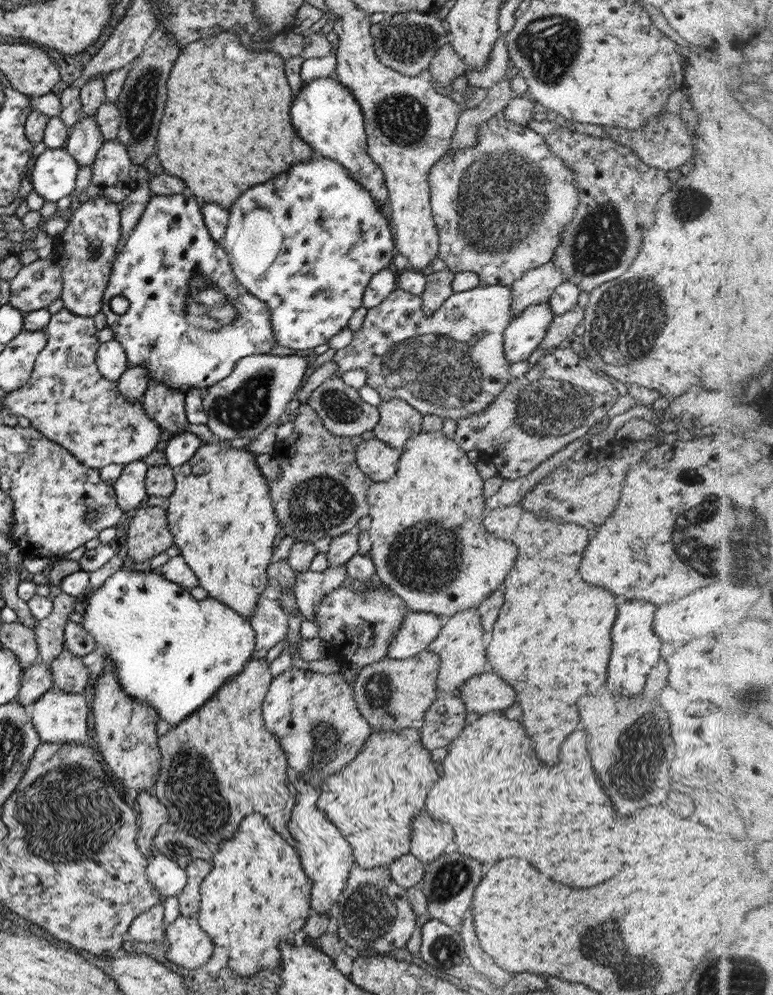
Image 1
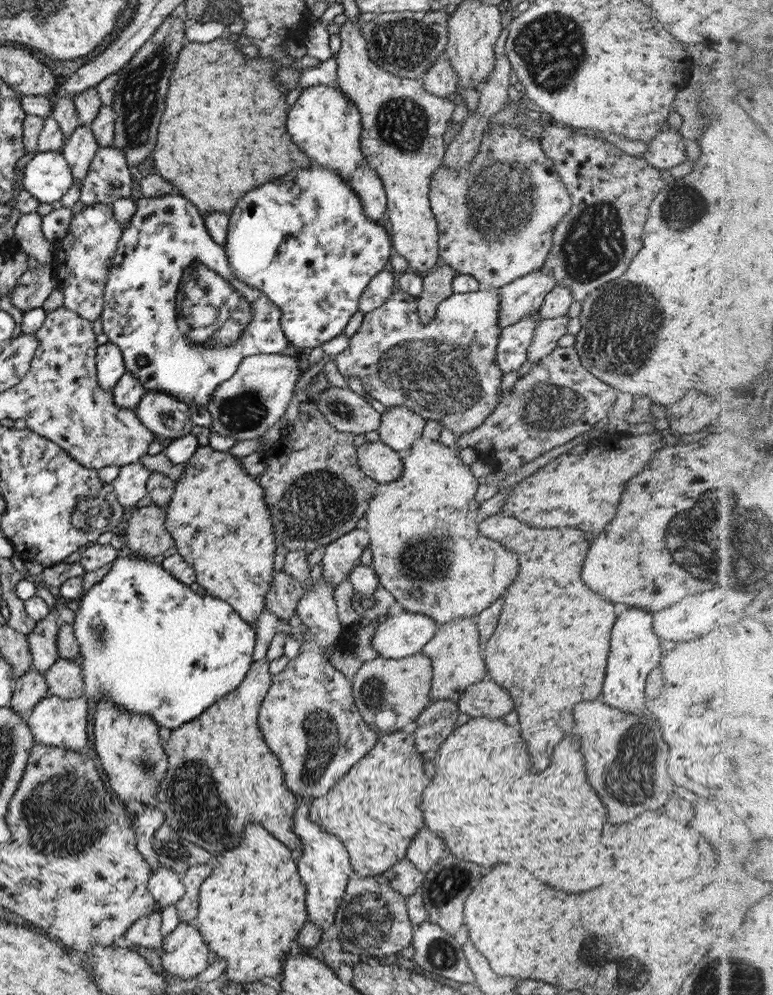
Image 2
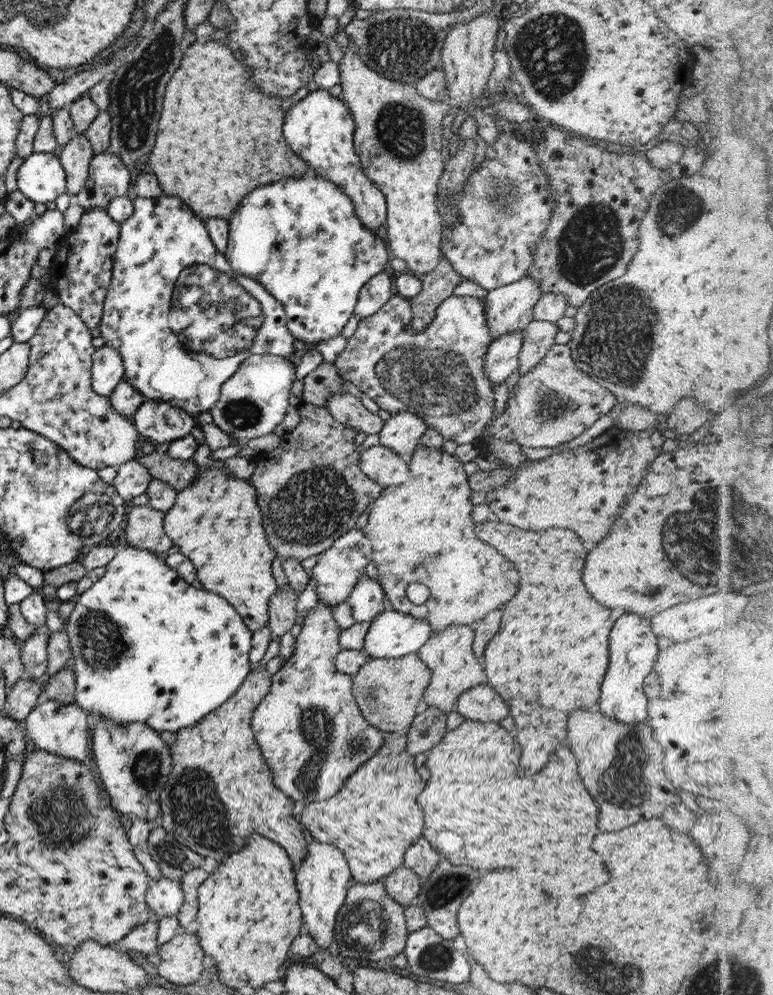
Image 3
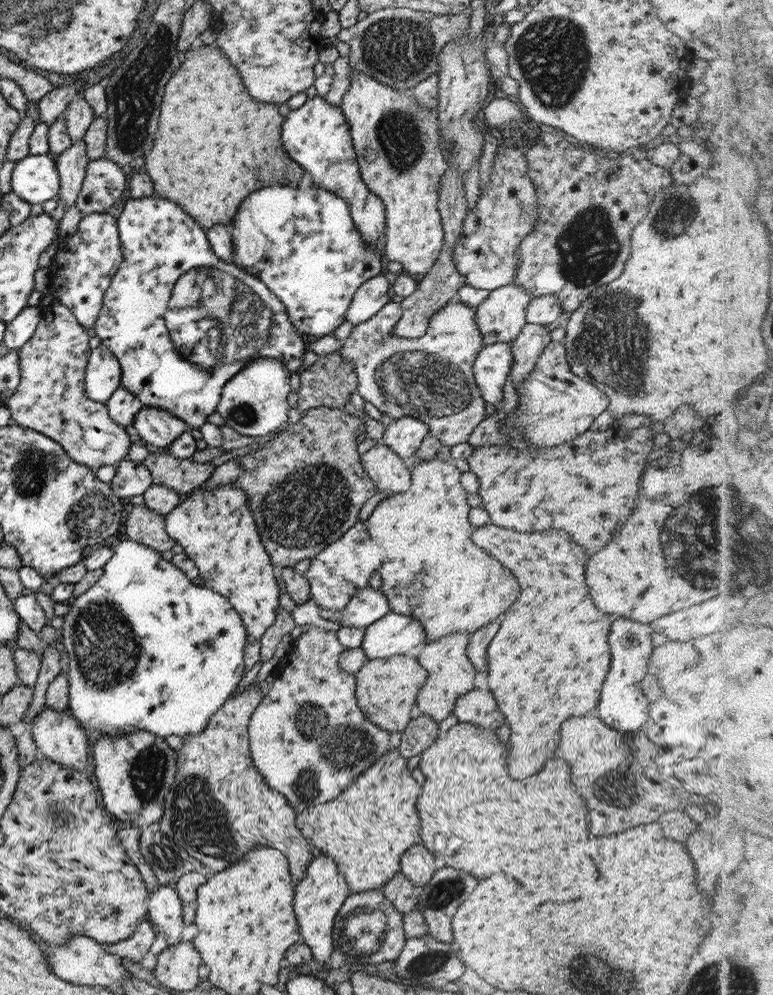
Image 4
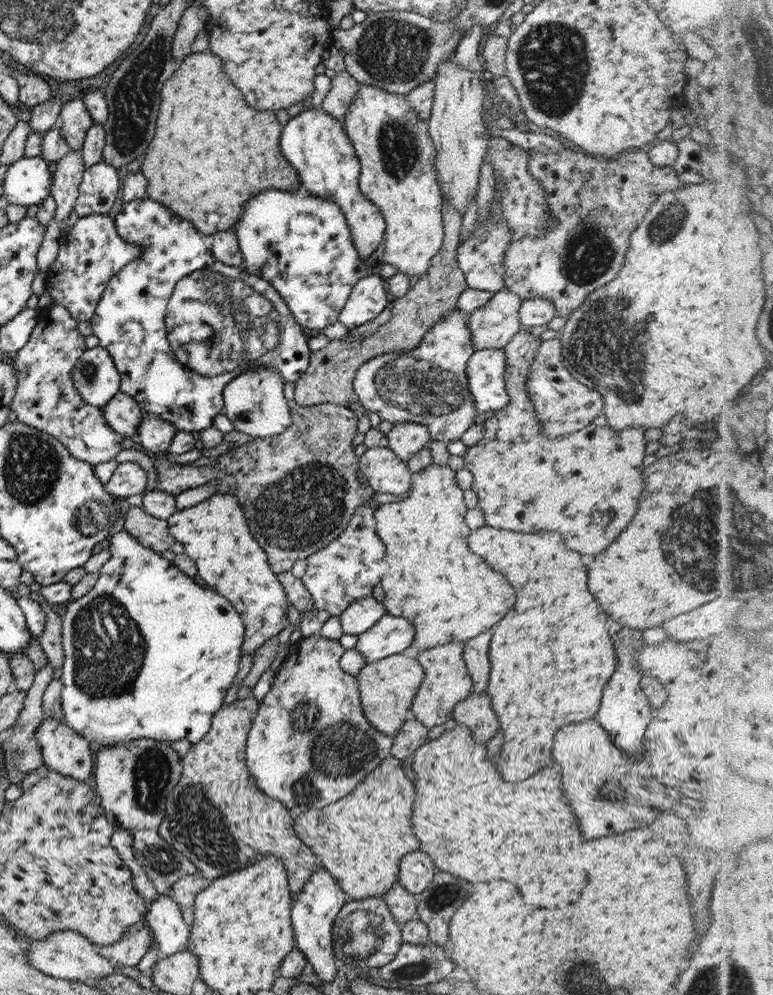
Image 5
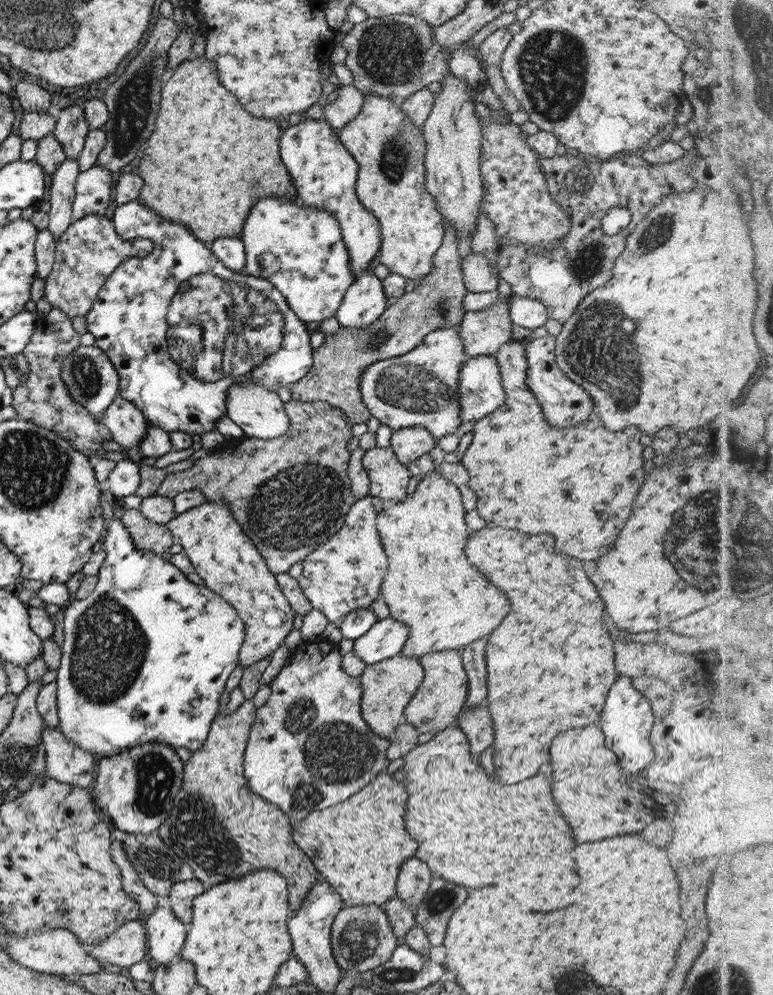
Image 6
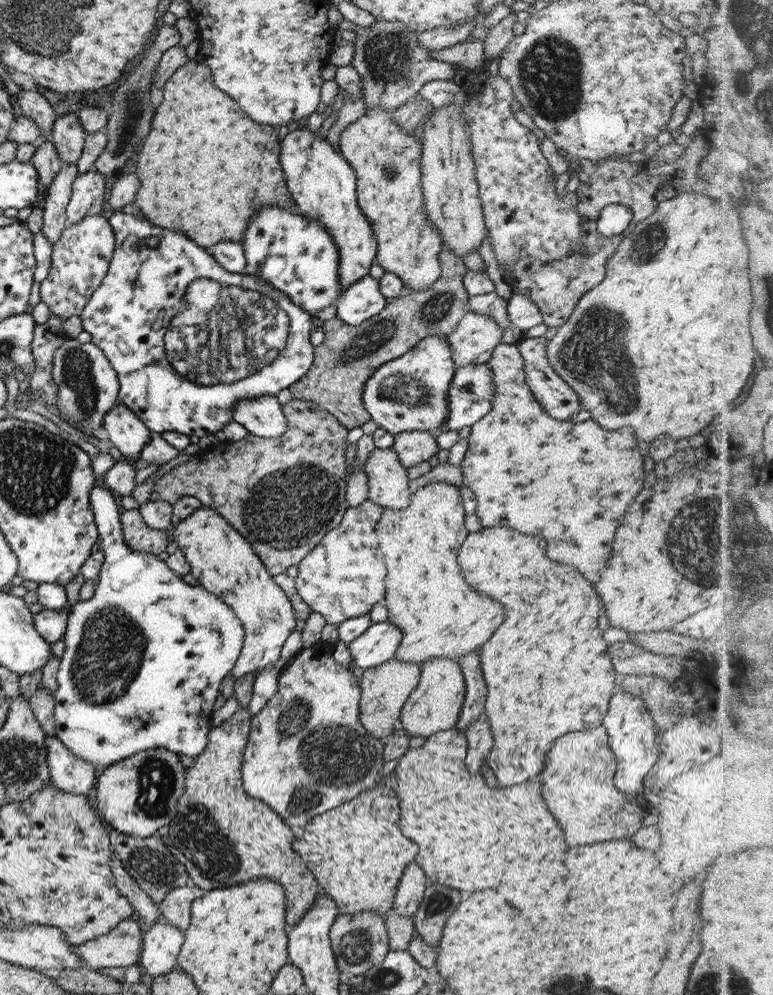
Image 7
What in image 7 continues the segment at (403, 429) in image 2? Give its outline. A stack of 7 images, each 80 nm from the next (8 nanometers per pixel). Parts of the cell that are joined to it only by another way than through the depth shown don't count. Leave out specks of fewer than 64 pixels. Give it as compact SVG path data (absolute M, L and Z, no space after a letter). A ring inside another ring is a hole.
M411 431L397 434L391 447L399 462L405 467L429 460L438 452L435 435L426 431Z

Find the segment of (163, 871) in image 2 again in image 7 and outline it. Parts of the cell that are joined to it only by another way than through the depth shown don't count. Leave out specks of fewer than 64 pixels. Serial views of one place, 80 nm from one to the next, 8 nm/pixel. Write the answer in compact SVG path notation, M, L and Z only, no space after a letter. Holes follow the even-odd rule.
M162 916L142 934L140 957L141 974L158 977L176 966L176 956L183 944L182 930L171 926Z

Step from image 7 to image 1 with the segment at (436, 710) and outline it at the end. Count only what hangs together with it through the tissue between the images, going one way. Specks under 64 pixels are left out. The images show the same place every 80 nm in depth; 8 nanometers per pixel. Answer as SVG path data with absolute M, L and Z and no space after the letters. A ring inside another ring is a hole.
M468 608L447 618L435 640L428 644L427 652L438 657L438 673L436 689L438 696L459 696L459 687L472 676L487 670L485 656L486 635L481 624L480 616L475 608Z

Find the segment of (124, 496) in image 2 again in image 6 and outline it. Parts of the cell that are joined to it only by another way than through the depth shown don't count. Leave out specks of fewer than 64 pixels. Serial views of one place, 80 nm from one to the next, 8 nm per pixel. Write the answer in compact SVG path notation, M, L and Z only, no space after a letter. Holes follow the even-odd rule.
M126 457L116 462L102 488L107 488L114 496L129 496L137 490L139 477L139 460L137 457Z

